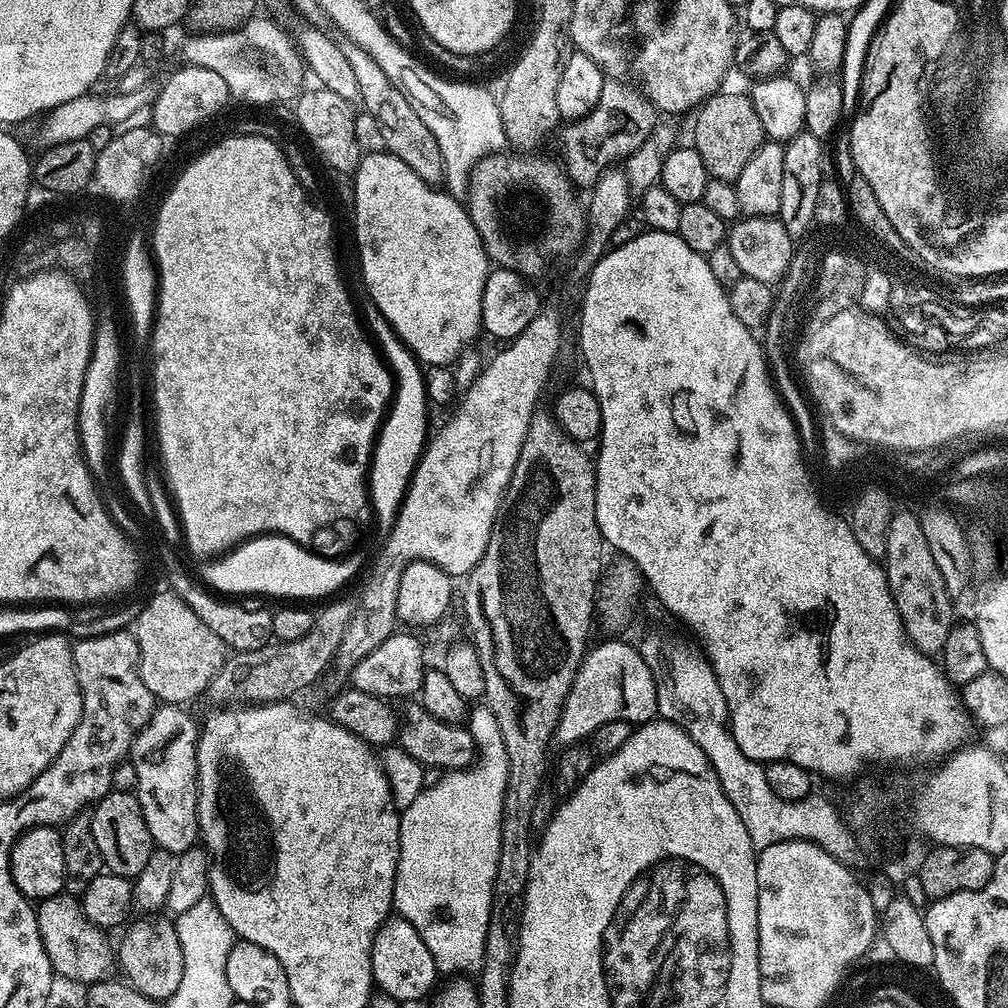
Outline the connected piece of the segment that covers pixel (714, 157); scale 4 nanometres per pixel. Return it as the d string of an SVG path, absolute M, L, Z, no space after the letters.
M717 91L699 105L691 143L698 150L709 177L734 182L738 174L742 174L746 162L750 162L750 154L754 154L756 147L763 144L766 137L762 122L758 122L758 114L754 114L751 99L745 93L743 96L740 92L724 91Z

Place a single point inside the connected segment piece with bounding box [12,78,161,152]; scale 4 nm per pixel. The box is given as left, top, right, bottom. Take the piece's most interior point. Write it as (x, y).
(71, 121)

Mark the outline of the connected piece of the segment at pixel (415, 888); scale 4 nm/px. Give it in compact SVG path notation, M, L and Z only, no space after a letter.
M476 706L467 713L466 727L476 739L482 759L480 766L469 770L452 770L444 774L432 789L425 789L410 806L400 812L400 857L392 903L395 915L400 916L426 942L426 950L436 963L437 973L472 972L482 966L486 950L486 926L490 926L494 874L498 870L502 802L508 785L508 755L502 742L496 715L486 706Z

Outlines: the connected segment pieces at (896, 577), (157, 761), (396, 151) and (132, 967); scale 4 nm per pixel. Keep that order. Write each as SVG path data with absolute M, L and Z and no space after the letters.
M904 513L897 517L895 523L890 522L890 530L886 532L886 554L882 567L910 642L922 654L939 657L946 646L946 634L950 634L954 623L954 597L947 590L929 543L926 542L925 531L914 515Z
M161 703L140 728L130 753L137 775L134 791L142 806L142 818L146 818L146 830L150 830L152 843L159 851L173 854L193 847L200 835L196 777L198 720L187 710L178 704Z
M340 38L336 40L336 45L338 50L342 50L347 64L356 75L360 94L359 103L365 104L376 115L376 124L380 127L381 138L384 139L383 147L392 155L402 158L402 162L406 162L406 166L410 166L410 170L414 170L418 178L422 178L427 184L439 185L444 178L444 163L442 150L438 150L438 138L430 134L426 122L418 118L418 113L414 110L414 106L410 106L410 102L406 102L402 90L394 86L390 78L386 78L382 66L378 66L378 62L374 62L374 58L370 58L370 54L366 54L366 50L358 46L358 42Z
M142 918L138 924L134 925L118 944L118 968L122 973L123 979L132 985L134 990L138 990L146 998L157 1002L167 1002L170 997L178 990L178 985L182 983L182 942L178 942L176 925L171 919L156 920L160 918Z

